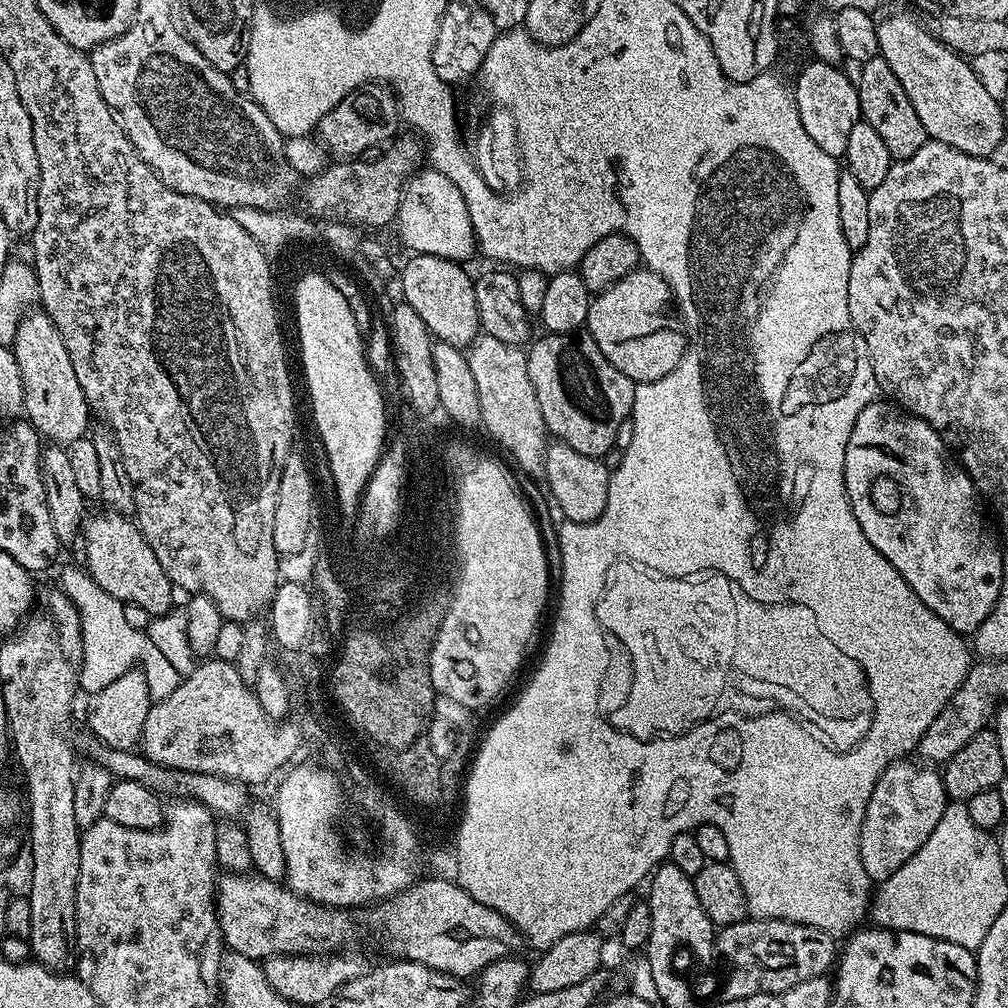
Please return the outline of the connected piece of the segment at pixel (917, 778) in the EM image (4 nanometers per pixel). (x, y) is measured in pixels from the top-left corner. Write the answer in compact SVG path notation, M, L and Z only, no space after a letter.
M897 758L882 770L860 827L862 866L866 866L866 874L873 882L890 878L920 849L950 803L941 773L935 767L908 759L912 758Z

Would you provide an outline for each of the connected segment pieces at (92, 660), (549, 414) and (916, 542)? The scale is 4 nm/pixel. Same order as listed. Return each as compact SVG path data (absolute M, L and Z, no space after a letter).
M83 567L64 568L60 572L59 591L67 594L70 602L78 610L82 626L82 670L80 688L93 694L105 690L106 686L120 678L122 674L139 666L145 672L153 701L170 698L180 685L182 677L174 670L173 664L149 638L147 631L130 626L126 622L126 610L121 600L106 594Z
M586 330L558 334L548 332L541 340L533 339L527 349L530 382L534 382L534 394L538 394L538 406L542 410L544 427L559 443L578 450L578 454L601 458L616 446L618 426L629 419L634 406L636 384L618 366L614 366L598 350L598 342Z
M880 403L867 404L858 414L858 418L854 422L854 428L850 430L850 436L846 442L844 486L854 518L858 518L858 526L862 526L862 534L866 534L866 538L870 538L874 550L878 550L878 554L882 554L882 558L886 558L886 562L890 562L890 566L894 566L894 570L898 570L898 574L902 574L902 578L906 578L910 590L914 590L914 594L918 594L918 598L922 602L926 602L926 606L930 606L930 610L934 610L934 614L938 614L938 618L942 618L958 633L974 633L990 614L992 607L998 602L1002 590L1002 566L1006 562L1006 556L1000 553L999 542L984 529L984 516L980 513L981 501L978 499L976 485L972 483L972 479L968 477L968 473L960 467L959 463L953 457L952 460L948 457L950 449L940 435L922 418L912 415L911 412L895 403Z

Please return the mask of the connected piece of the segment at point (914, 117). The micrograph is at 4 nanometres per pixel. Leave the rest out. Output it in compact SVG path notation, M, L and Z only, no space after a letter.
M880 55L870 58L866 63L859 65L860 80L855 81L860 99L860 115L870 126L874 126L874 131L882 138L886 150L890 150L893 161L905 160L922 146L928 143L929 138L926 130L922 126L914 106L910 106L910 98L906 98L906 90L902 90L902 82L894 78L894 70L886 66L886 62Z

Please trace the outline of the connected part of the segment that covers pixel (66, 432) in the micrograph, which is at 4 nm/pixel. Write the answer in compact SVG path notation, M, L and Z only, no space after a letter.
M32 310L16 326L16 337L10 345L24 387L23 415L45 441L56 446L67 446L75 440L85 439L90 432L90 409L78 386L70 354L66 354L66 342L58 334L58 326L43 312Z

